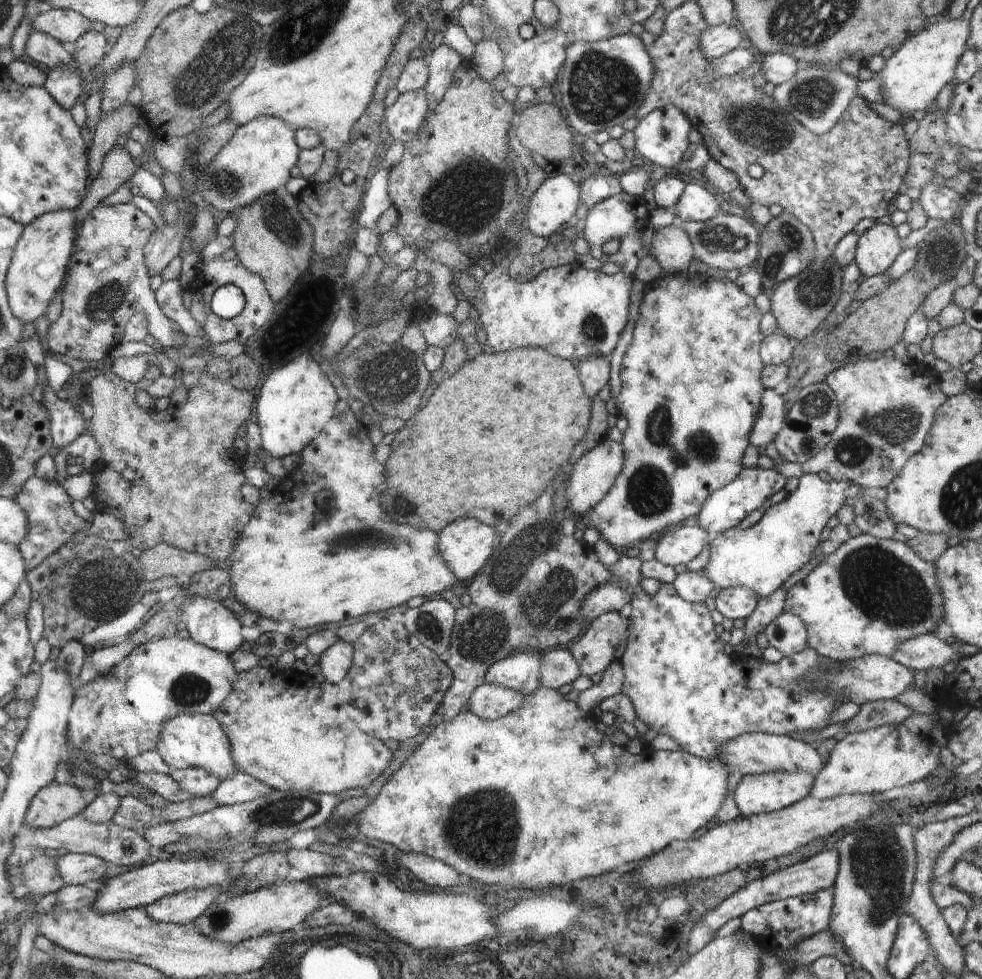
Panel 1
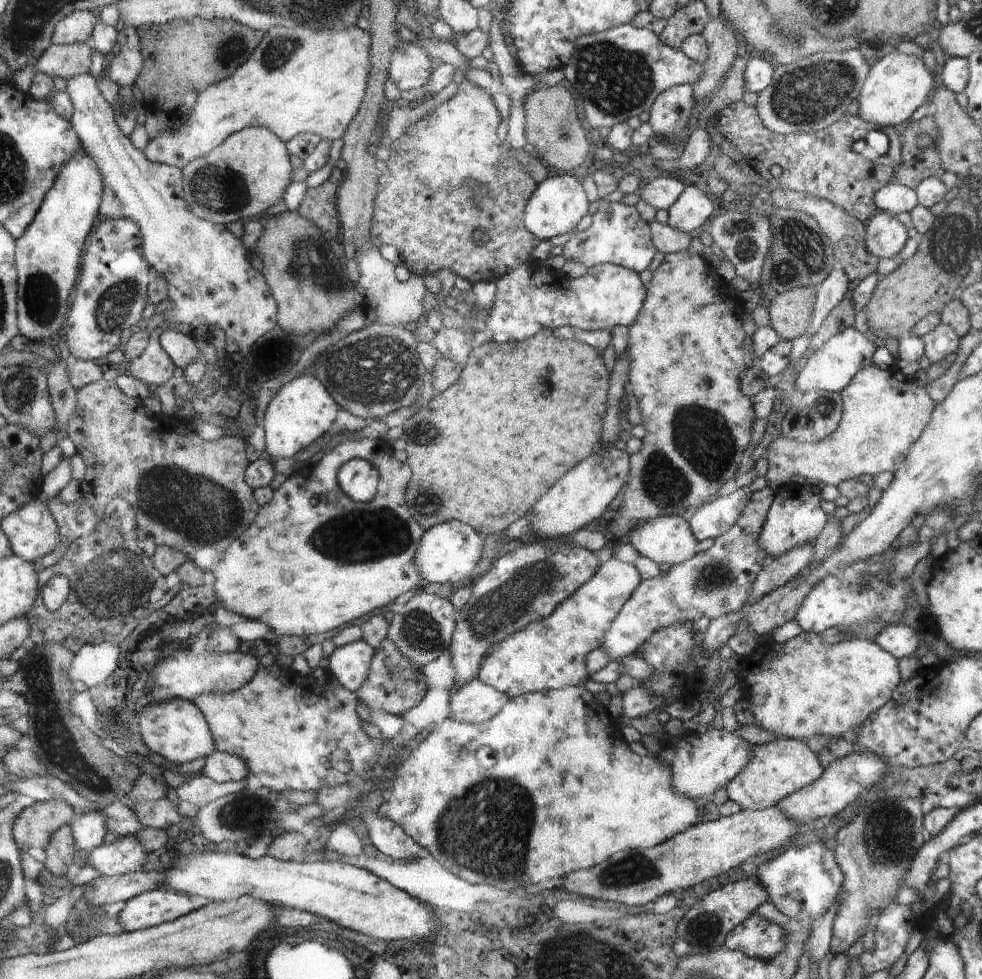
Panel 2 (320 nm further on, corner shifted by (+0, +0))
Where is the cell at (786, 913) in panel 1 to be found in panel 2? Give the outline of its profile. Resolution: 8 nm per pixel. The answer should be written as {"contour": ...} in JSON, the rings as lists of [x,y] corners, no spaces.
{"contour":[[[825,840],[788,847],[783,854],[758,866],[756,876],[780,912],[793,919],[813,921],[836,900],[843,890],[843,872]]]}

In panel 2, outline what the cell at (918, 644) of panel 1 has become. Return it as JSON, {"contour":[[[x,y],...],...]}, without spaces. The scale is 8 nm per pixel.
{"contour":[[[894,624],[884,627],[879,635],[876,635],[874,642],[886,652],[897,659],[903,656],[912,656],[924,633],[916,633],[915,630],[905,624]]]}

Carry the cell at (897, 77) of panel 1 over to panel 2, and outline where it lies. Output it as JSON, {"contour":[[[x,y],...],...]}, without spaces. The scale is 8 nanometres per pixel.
{"contour":[[[896,51],[883,56],[869,68],[868,76],[860,88],[856,98],[857,115],[866,123],[878,127],[894,127],[906,122],[914,110],[930,101],[934,91],[932,75],[926,69],[922,58],[916,55],[905,55]]]}

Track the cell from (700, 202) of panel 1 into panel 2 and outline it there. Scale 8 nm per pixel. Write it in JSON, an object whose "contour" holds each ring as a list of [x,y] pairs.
{"contour":[[[694,185],[685,186],[678,200],[667,211],[667,223],[672,228],[688,234],[700,228],[716,212],[712,200]]]}

